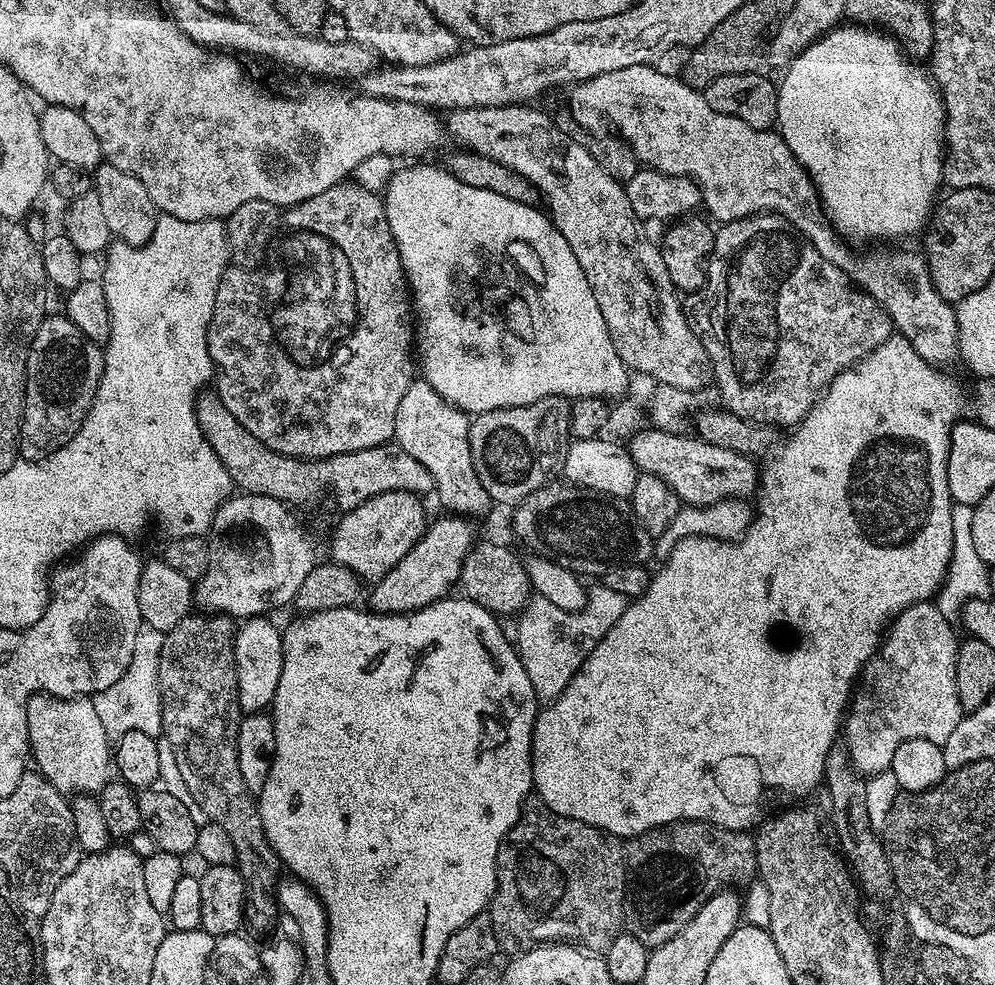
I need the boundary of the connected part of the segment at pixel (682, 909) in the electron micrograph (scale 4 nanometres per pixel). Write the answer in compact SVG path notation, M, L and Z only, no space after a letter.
M679 820L673 824L663 824L654 830L646 830L641 836L631 837L626 844L624 871L628 874L626 888L630 893L625 895L624 898L624 928L634 938L638 938L638 942L642 942L651 950L657 948L662 942L674 938L674 934L678 934L678 930L682 930L682 926L686 926L686 922L690 922L690 918L694 918L694 914L698 914L700 907L702 907L715 892L727 889L729 886L736 884L742 884L742 886L747 885L749 881L757 875L756 841L747 831L735 832L729 828L719 828L713 824L707 824L701 820Z

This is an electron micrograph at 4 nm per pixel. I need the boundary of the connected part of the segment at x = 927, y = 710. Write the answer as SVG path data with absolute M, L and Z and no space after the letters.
M935 603L912 604L891 621L875 656L865 664L862 679L851 697L850 707L842 724L842 740L848 749L852 767L865 777L873 777L891 769L894 750L898 750L902 742L922 738L926 742L942 746L946 738L954 734L954 726L958 726L960 717L965 715L965 711L958 698L956 685L958 635L956 636L952 627L953 621L947 620L936 609Z

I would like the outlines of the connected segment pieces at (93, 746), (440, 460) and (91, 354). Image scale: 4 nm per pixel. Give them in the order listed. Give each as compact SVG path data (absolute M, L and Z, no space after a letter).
M33 694L26 706L28 747L35 767L60 792L99 794L110 781L114 752L98 719L94 702L84 694Z
M416 378L406 394L402 394L402 402L398 402L394 440L402 450L406 450L406 454L418 458L418 462L430 470L435 495L440 495L449 513L477 518L486 515L494 501L486 494L482 482L478 482L478 474L474 474L468 441L469 423L469 413L446 402L446 398L442 398L442 394L438 394L438 390L434 390L434 386L427 384L423 378Z
M64 314L45 315L28 351L24 379L24 417L20 423L18 452L23 459L39 461L74 438L98 390L104 369L101 345L92 341Z

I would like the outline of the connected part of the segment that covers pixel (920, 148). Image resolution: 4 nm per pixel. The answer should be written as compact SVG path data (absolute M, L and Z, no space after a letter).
M837 26L831 32L827 32L820 40L815 40L813 44L806 50L802 50L802 54L798 54L788 63L788 67L783 69L781 80L778 80L778 91L776 93L776 123L780 136L786 142L786 146L790 146L790 150L794 154L794 158L803 166L805 172L808 173L815 191L818 193L818 199L822 205L823 211L834 220L835 224L843 230L844 233L858 240L904 240L907 236L919 237L921 233L928 227L929 220L932 219L932 213L938 203L938 195L936 191L942 188L944 178L944 158L946 155L946 145L944 143L944 101L940 98L940 90L936 86L935 80L932 79L929 69L921 66L919 63L913 62L908 53L904 51L899 39L891 34L885 34L883 31L877 30L872 26L848 26L852 28L844 28L845 26Z

